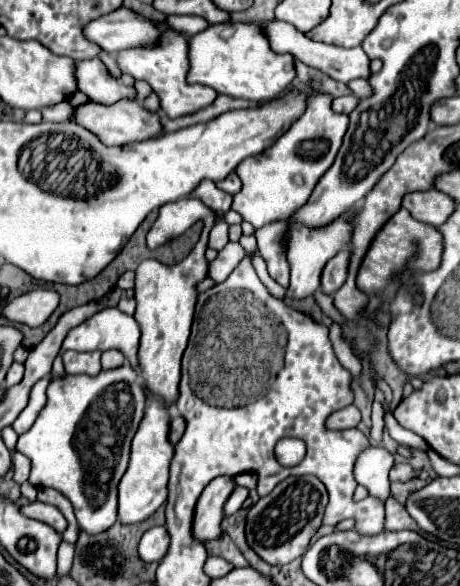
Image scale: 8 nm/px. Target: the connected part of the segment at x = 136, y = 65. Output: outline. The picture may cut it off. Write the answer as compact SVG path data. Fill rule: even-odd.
M156 24L160 28L160 40L154 46L146 48L128 48L118 52L118 68L122 74L130 74L134 80L144 80L152 86L152 90L158 94L162 110L176 118L186 116L188 112L196 112L196 108L204 108L208 100L214 100L218 94L212 92L212 88L202 84L188 84L188 38L180 32L174 32L166 24Z

